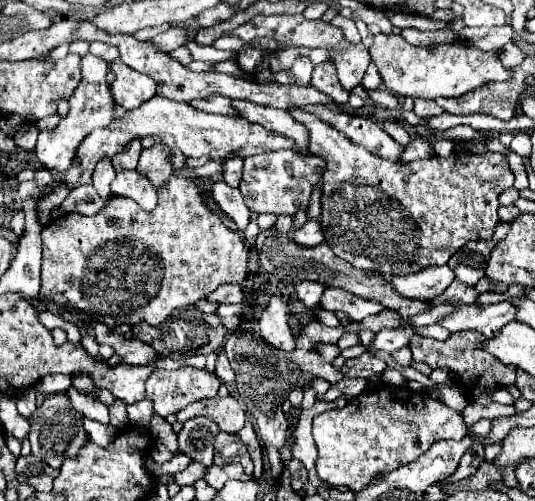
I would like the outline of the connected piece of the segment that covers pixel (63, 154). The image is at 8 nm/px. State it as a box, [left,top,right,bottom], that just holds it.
[36,54,114,170]

